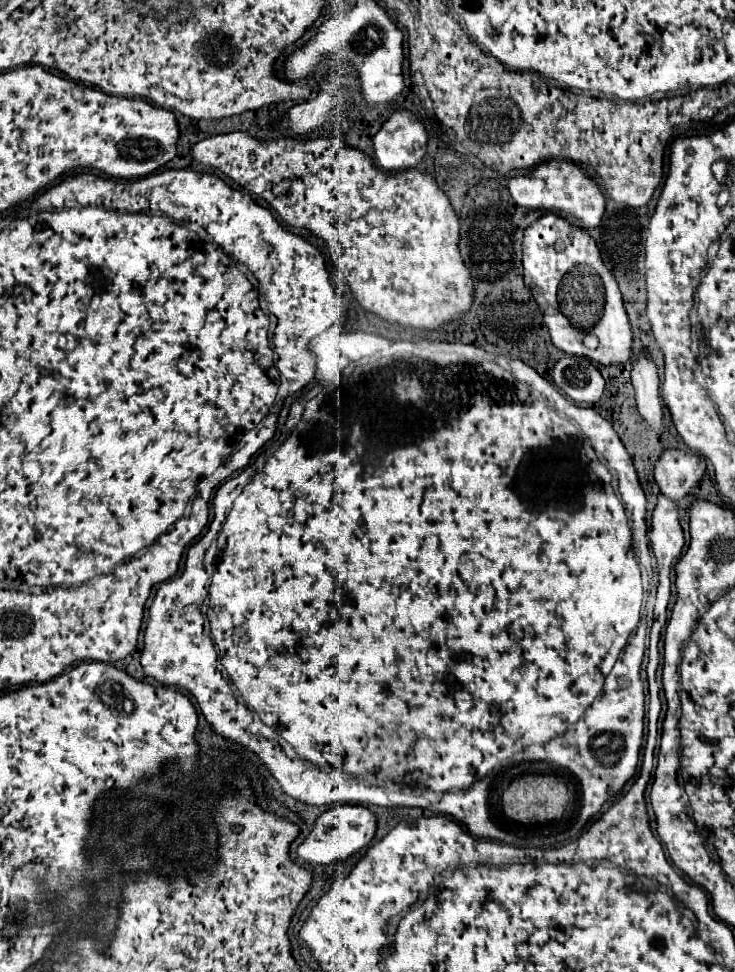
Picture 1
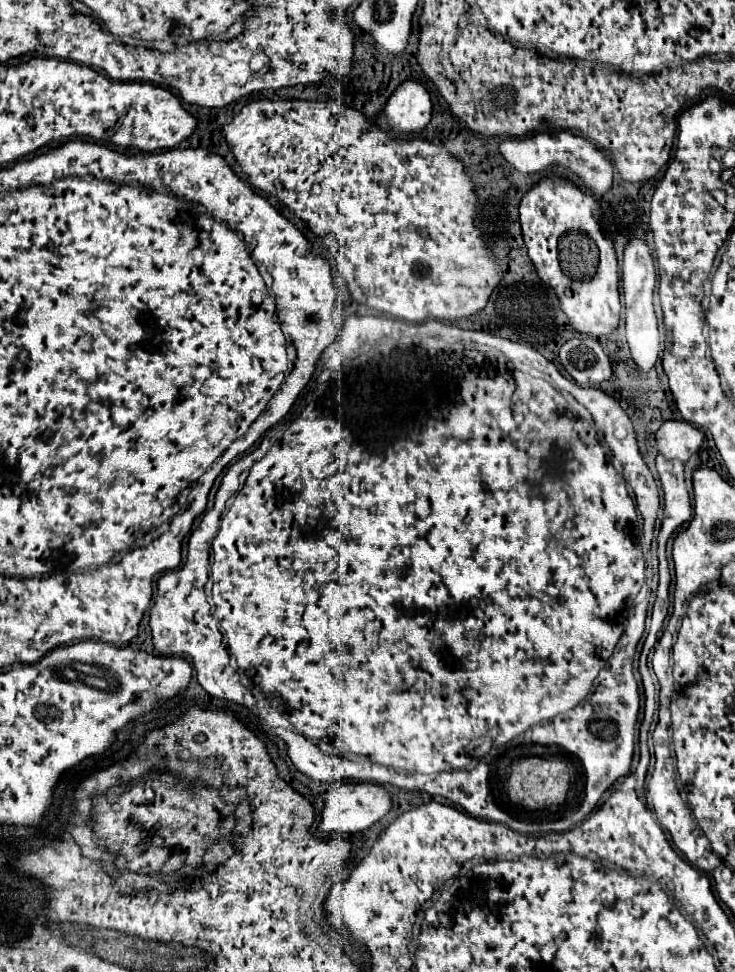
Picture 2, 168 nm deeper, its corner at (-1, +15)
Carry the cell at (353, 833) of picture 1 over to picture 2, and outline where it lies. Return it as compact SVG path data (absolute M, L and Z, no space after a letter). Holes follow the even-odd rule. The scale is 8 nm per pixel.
M340 783L336 789L326 793L324 800L322 823L320 823L322 833L364 831L364 829L372 827L378 819L382 819L392 807L392 799L390 799L388 791L376 783Z

